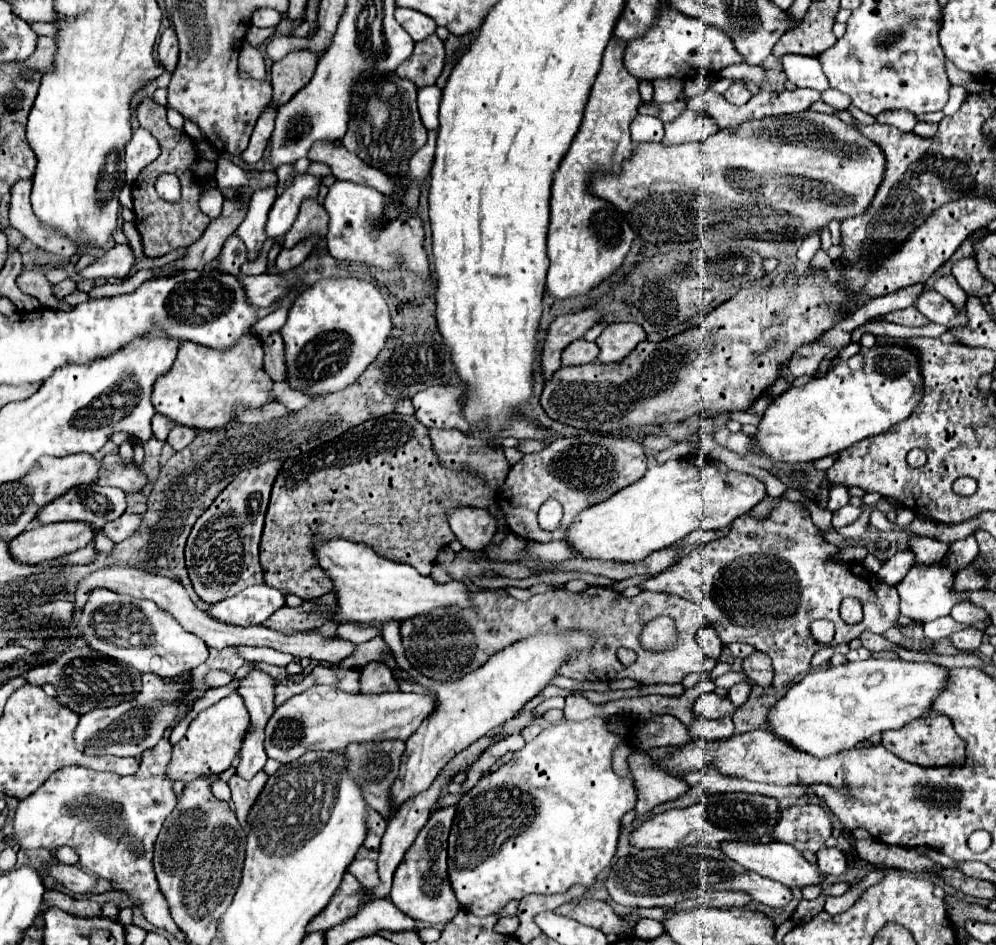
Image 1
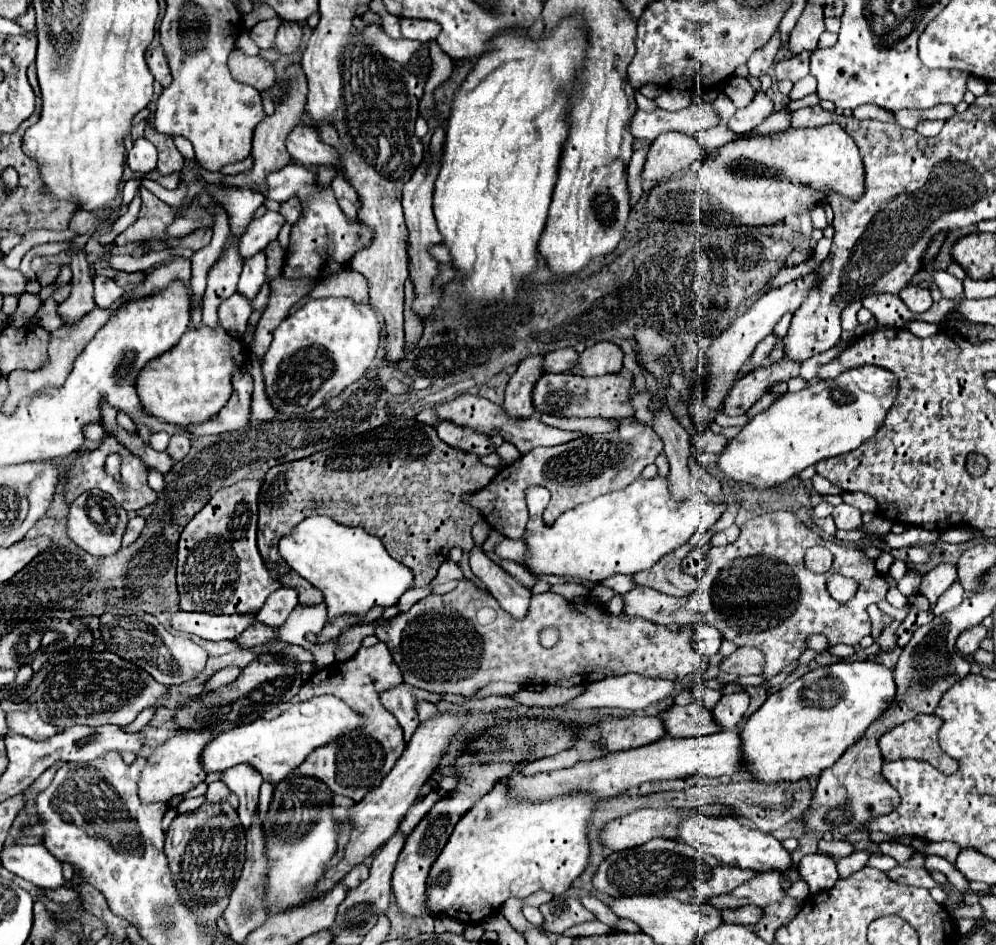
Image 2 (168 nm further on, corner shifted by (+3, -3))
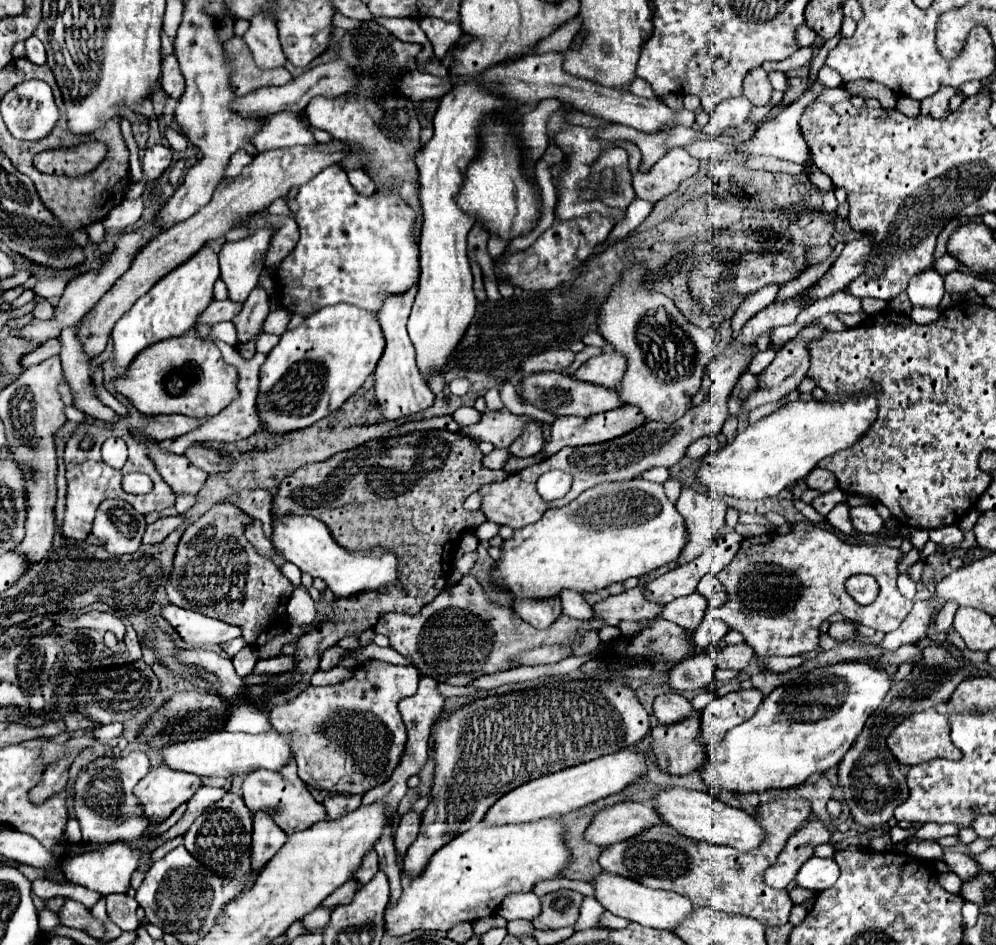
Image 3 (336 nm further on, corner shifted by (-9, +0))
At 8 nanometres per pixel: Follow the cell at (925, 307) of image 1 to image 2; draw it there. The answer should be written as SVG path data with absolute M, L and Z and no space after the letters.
M906 287L904 291L900 291L900 297L906 303L906 307L914 313L924 313L934 305L934 301L930 297L930 291L920 289L920 287Z

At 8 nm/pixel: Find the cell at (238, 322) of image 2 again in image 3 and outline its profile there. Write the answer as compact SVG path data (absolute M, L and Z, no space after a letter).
M212 300L210 306L198 316L196 320L196 326L198 324L208 324L208 326L214 326L218 322L224 322L224 320L232 320L236 316L236 312L240 312L242 304L236 304L232 300Z

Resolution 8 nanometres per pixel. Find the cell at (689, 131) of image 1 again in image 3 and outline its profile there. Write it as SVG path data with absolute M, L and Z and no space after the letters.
M672 148L660 158L650 172L634 172L634 192L638 198L648 200L652 206L676 192L682 180L698 172L698 160L692 158L684 148Z

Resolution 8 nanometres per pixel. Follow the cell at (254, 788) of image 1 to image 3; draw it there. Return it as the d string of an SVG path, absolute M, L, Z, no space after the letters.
M202 786L202 788L190 798L188 808L186 808L184 816L178 820L178 824L172 826L172 828L164 834L166 840L176 838L178 834L184 834L184 832L190 828L190 824L204 812L204 808L208 808L210 804L214 804L216 800L220 800L220 798L224 796L224 792L226 792L224 788L206 788L206 786Z

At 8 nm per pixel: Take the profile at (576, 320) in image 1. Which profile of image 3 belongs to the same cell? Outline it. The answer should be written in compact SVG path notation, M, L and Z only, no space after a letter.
M528 422L528 428L524 430L524 436L520 436L512 446L510 452L514 456L536 456L542 450L544 442L540 440L540 424Z

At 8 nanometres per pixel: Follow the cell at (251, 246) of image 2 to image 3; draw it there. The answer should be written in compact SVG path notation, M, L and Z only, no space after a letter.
M272 228L260 230L250 238L224 242L220 258L220 278L228 286L232 302L246 302L248 294L258 284L258 274L264 268L264 256L270 244Z

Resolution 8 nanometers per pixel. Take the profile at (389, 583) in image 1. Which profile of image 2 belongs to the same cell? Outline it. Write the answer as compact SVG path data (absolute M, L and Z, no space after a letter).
M308 517L292 535L280 539L280 555L296 569L300 577L310 581L324 593L328 607L328 621L340 615L362 617L374 607L394 607L398 599L414 587L414 577L408 567L388 555L380 539L364 533L360 527L346 527L334 523L330 517Z

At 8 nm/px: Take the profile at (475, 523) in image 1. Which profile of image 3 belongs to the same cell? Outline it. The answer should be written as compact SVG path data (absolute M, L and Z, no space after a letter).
M552 598L552 600L514 600L514 610L516 614L532 624L534 628L550 628L562 614L562 604L560 598Z

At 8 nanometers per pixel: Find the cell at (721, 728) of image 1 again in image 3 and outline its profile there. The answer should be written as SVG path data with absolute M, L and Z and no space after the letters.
M678 692L660 694L654 700L654 716L660 724L674 724L688 718L694 712L692 704Z

